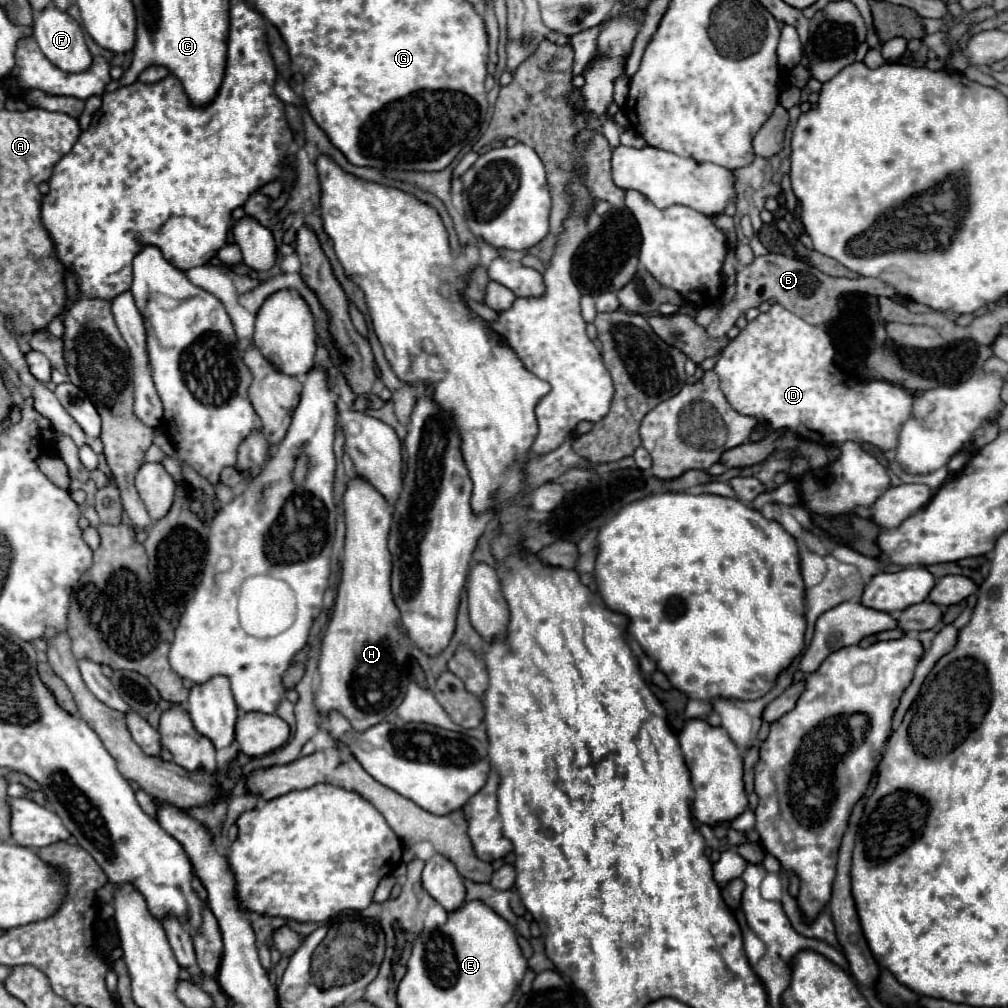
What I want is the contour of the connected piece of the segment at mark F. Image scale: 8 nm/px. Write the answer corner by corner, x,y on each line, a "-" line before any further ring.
47,6
45,10
39,12
39,16
33,22
33,38
39,44
41,52
47,56
47,60
53,66
61,68
63,72
85,72
93,62
93,56
87,50
81,26
67,12
61,12
55,6

